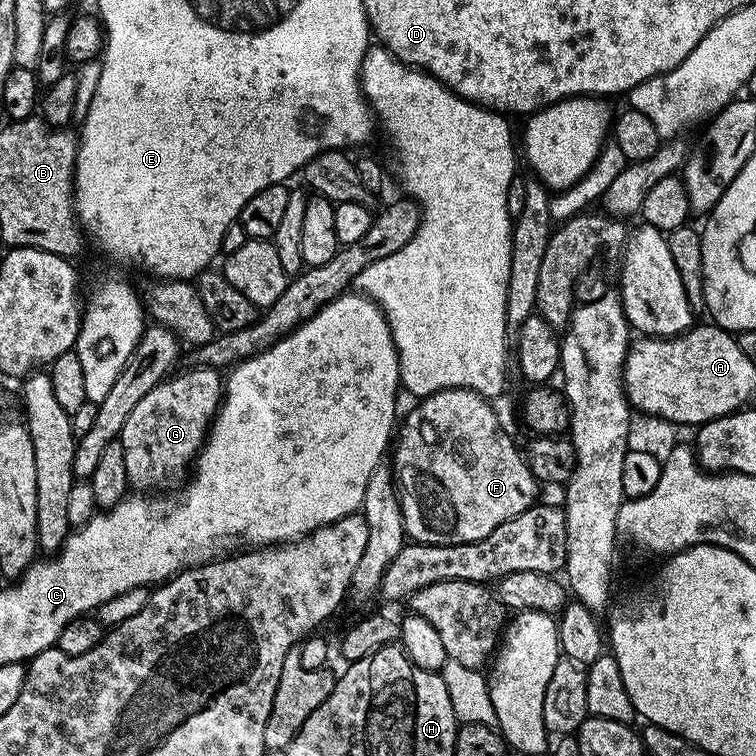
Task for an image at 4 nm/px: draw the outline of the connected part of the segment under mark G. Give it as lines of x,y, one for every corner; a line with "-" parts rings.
192,366
189,372
175,376
154,386
154,390
150,390
134,410
130,410
130,418
126,418
126,426
122,426
120,431
118,439
126,454
126,474
133,489
175,489
172,487
189,475
200,449
205,445
210,421
220,407
222,376
217,369

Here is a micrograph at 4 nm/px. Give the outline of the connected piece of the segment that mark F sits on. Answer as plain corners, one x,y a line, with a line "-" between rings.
443,388
423,397
420,404
398,428
395,441
396,464
394,479
400,498
400,513
404,519
404,531
409,541
418,544
469,544
486,538
502,522
522,514
537,503
536,475
528,467
528,461
516,449
508,432
500,428
493,406
477,392
466,388

